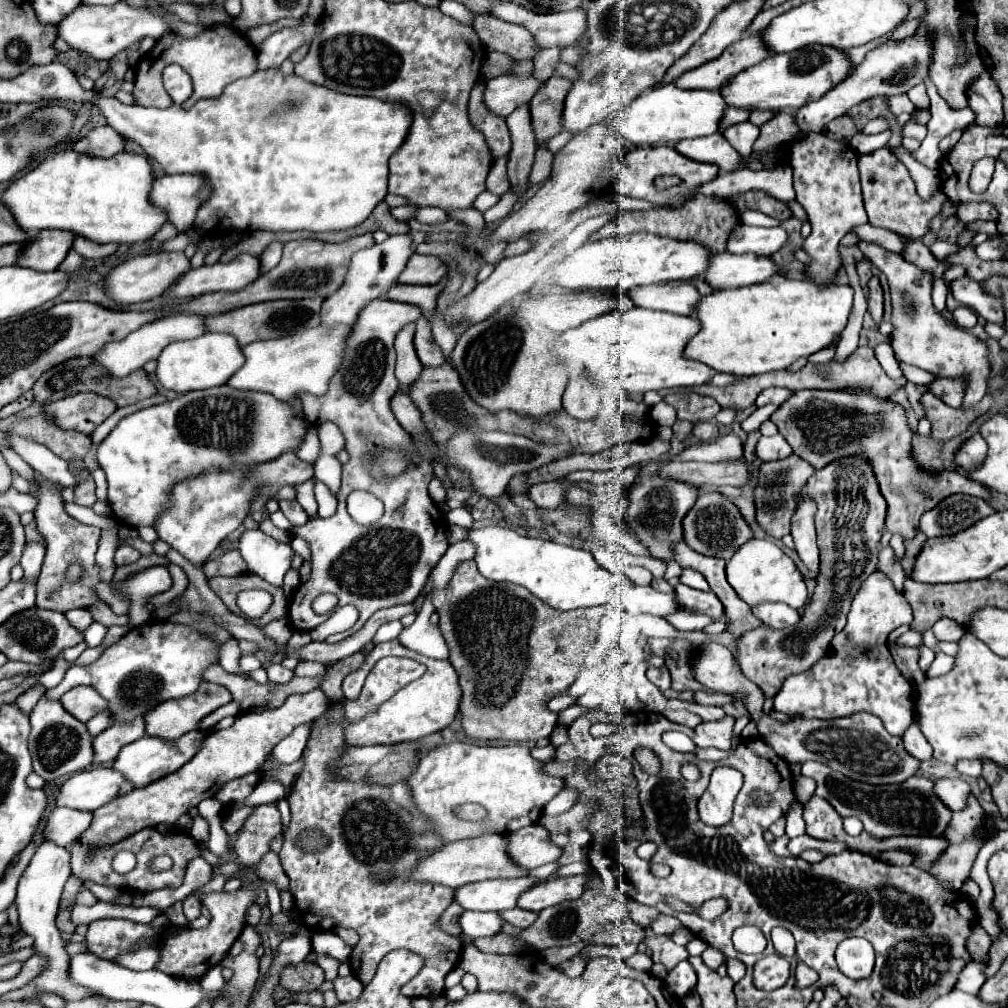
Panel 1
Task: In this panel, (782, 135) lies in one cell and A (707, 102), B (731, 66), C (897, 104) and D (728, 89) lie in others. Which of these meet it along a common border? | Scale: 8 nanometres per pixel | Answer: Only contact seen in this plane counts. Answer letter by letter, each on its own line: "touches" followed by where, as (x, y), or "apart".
A: apart
B: apart
C: apart
D: touches (785, 109)

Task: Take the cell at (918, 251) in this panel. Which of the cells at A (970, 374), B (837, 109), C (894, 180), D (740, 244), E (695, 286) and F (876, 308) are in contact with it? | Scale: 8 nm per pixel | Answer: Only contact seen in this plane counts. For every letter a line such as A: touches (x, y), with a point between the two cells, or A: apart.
A: touches (917, 266)
B: apart
C: touches (912, 238)
D: apart
E: apart
F: apart

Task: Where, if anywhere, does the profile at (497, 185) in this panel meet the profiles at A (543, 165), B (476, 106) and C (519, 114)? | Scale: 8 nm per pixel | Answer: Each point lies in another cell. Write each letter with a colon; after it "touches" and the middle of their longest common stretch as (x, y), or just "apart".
A: apart
B: touches (500, 157)
C: touches (507, 173)

